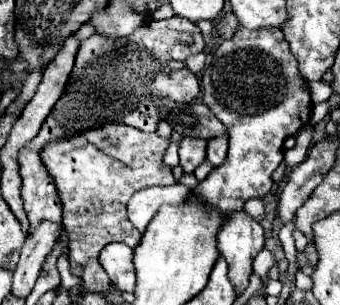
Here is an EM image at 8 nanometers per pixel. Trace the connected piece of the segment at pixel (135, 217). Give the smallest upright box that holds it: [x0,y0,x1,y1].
[128,184,190,232]

